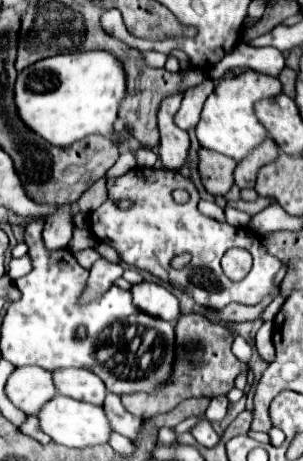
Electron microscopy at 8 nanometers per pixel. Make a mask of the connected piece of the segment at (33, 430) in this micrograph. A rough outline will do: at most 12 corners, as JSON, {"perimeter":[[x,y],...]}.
{"perimeter":[[26,417],[20,425],[24,435],[40,443],[50,443],[50,437],[40,429],[38,417]]}

